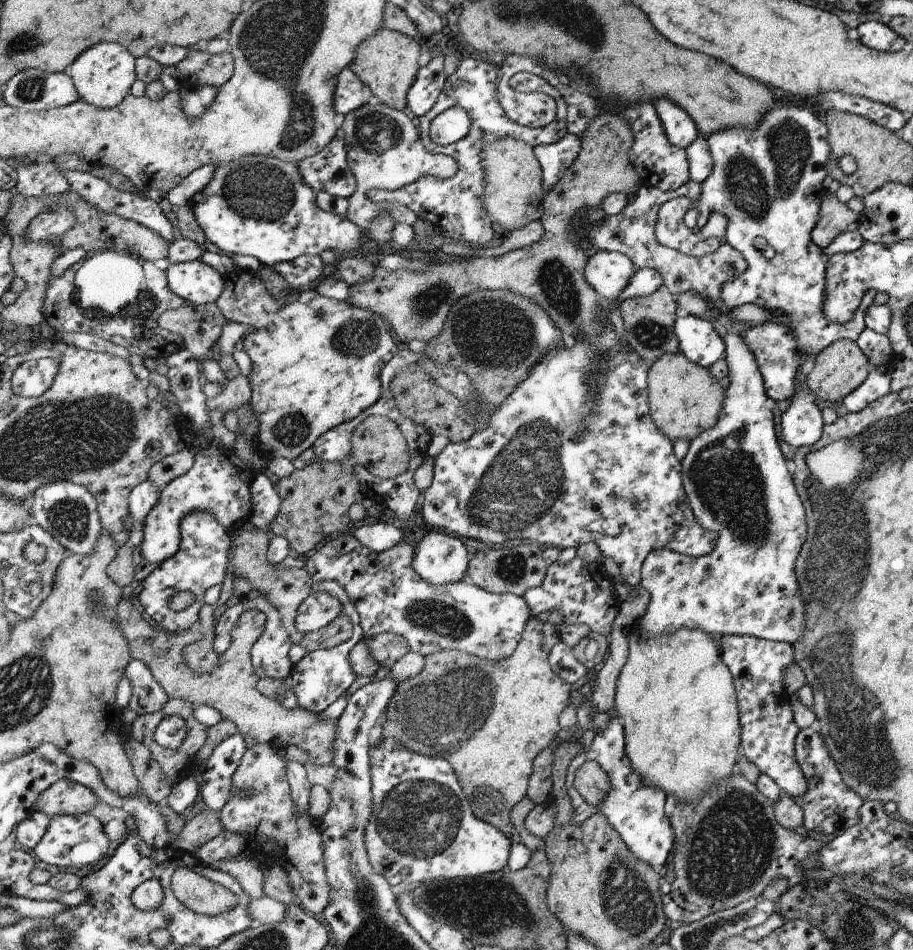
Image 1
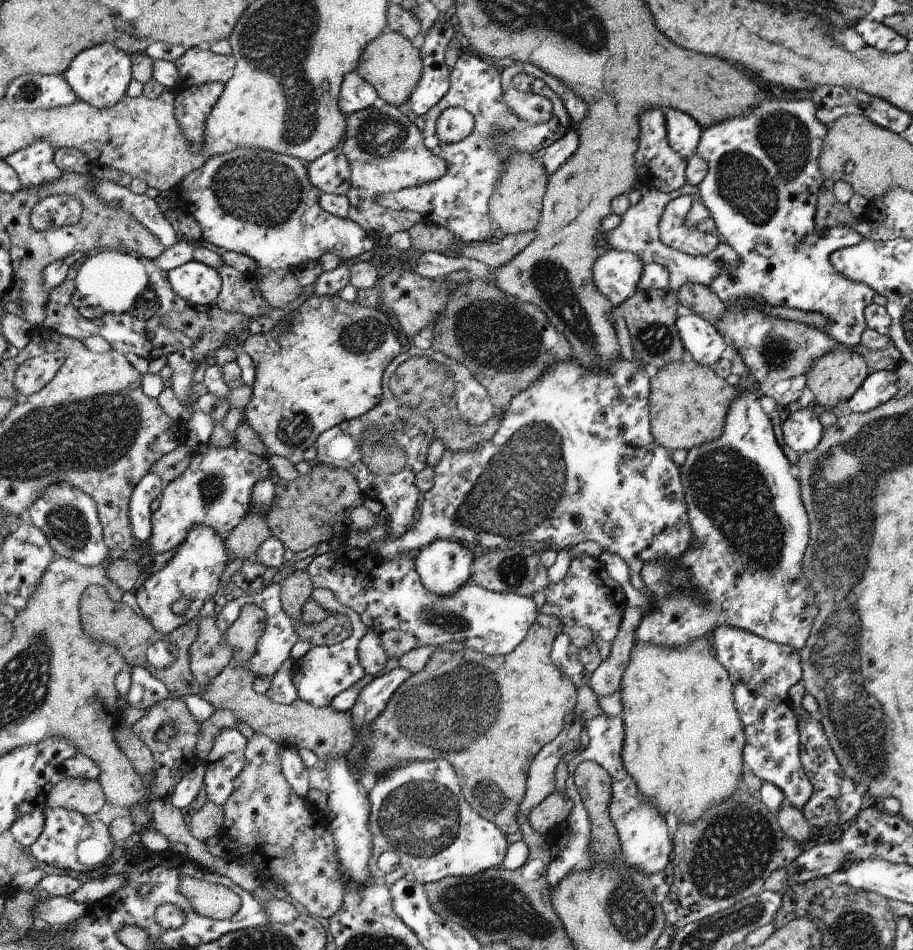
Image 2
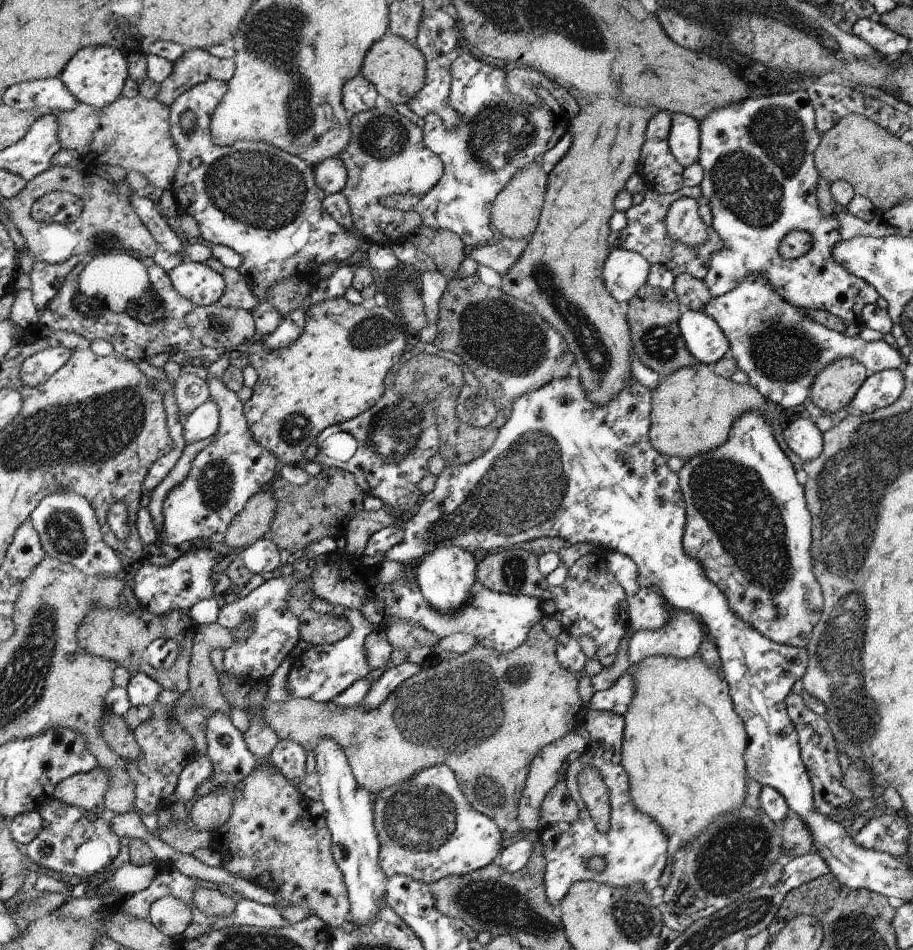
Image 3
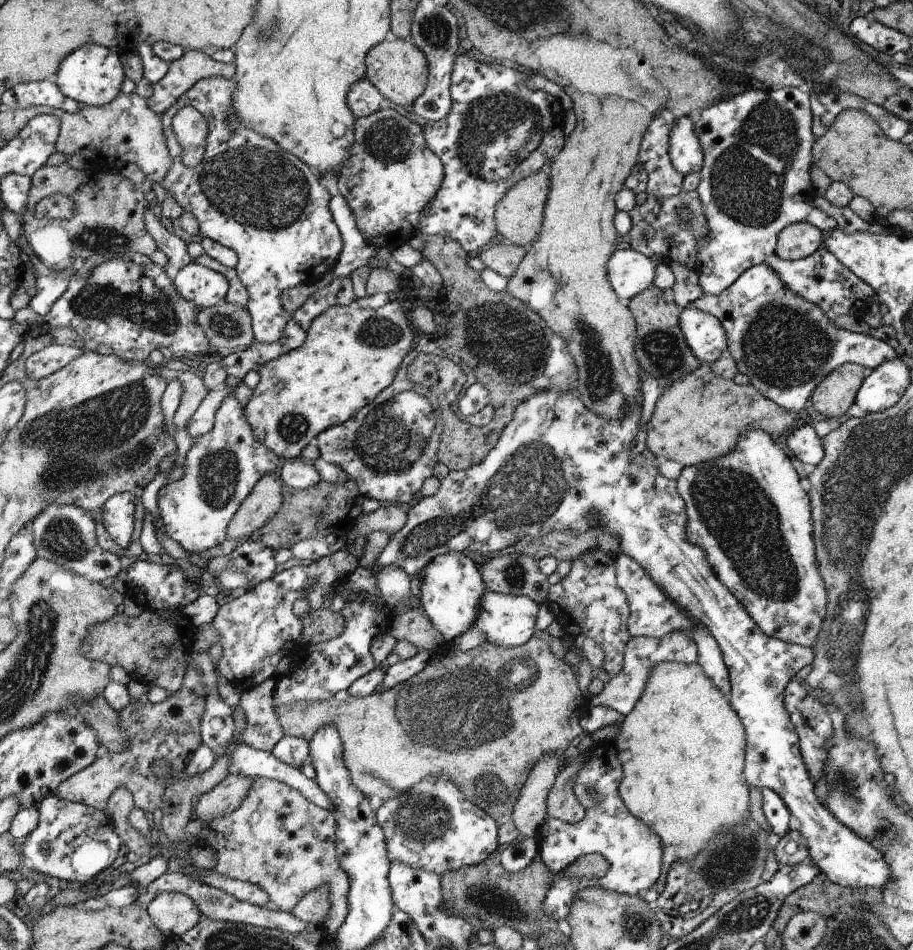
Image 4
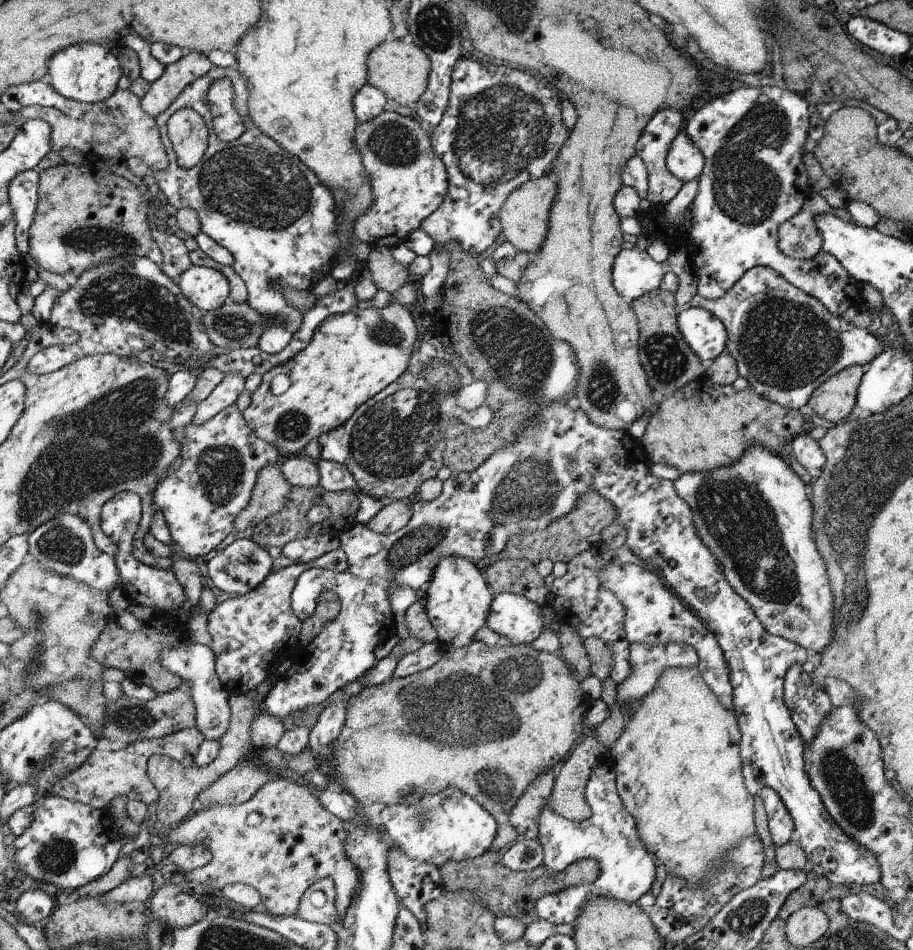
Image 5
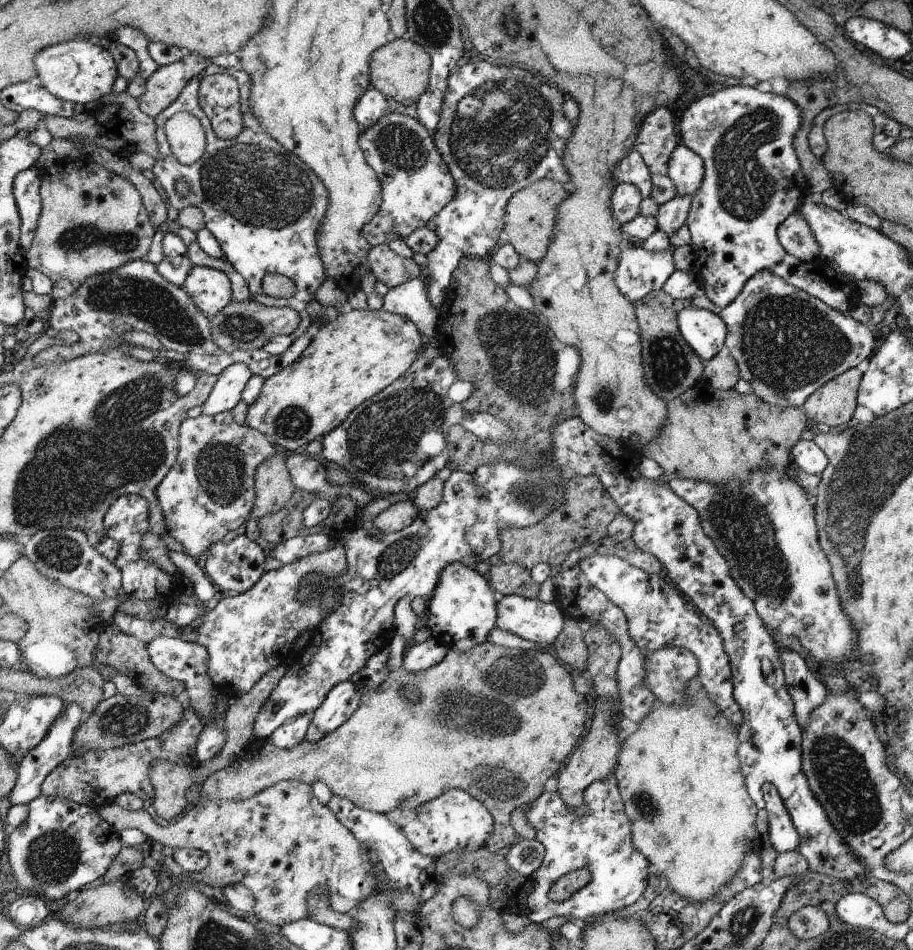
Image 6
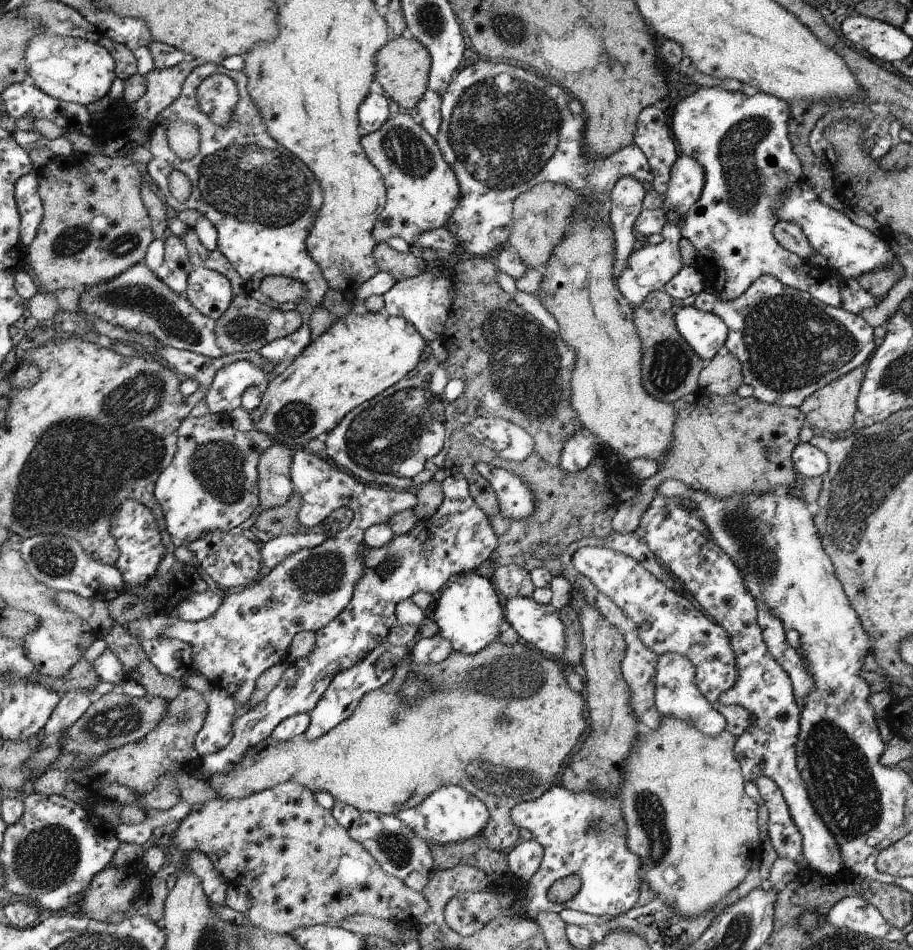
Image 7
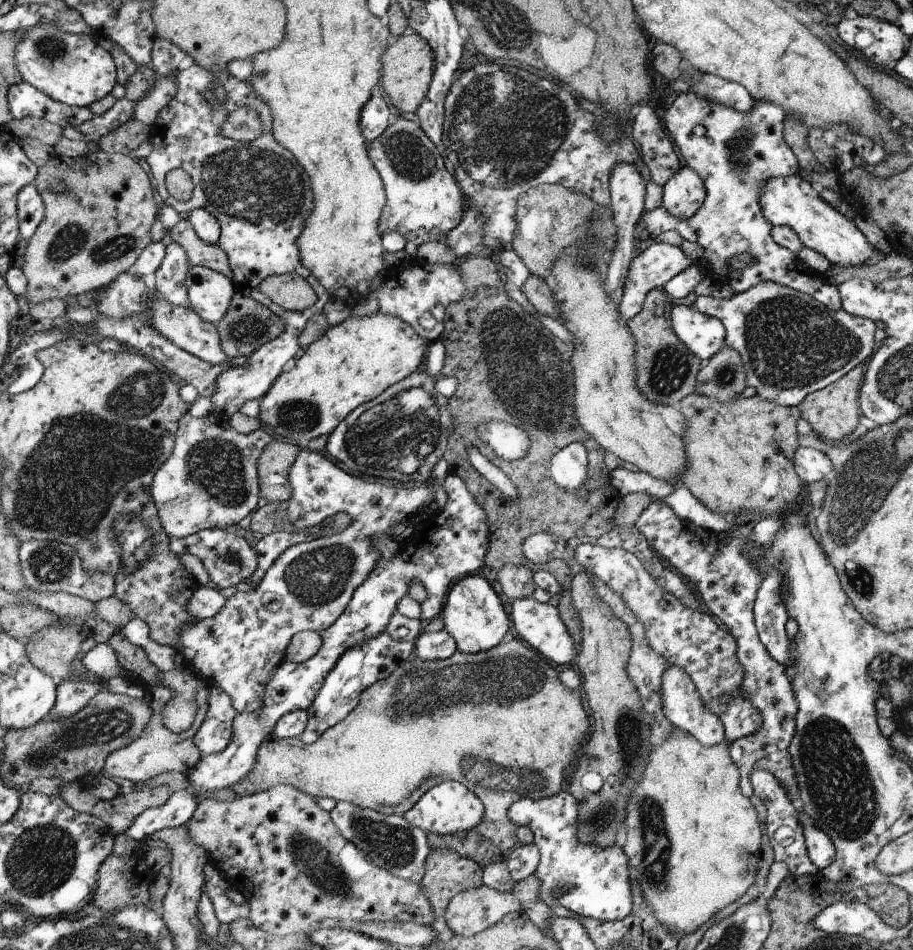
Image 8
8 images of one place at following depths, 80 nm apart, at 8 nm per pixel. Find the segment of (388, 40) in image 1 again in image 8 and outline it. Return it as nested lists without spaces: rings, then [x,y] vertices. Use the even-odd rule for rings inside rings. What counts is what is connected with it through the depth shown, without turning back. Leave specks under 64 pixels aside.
[[[405,32],[384,52],[382,64],[384,75],[380,87],[390,107],[396,108],[399,115],[416,113],[429,92],[429,84],[435,74],[436,60],[430,44],[416,32]]]

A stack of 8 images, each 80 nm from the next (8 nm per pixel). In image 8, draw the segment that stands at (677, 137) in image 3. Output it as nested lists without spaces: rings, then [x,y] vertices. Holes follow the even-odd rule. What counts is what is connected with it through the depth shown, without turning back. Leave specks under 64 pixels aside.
[[[686,165],[663,186],[661,206],[670,215],[687,219],[702,206],[704,199],[705,182],[691,166]]]

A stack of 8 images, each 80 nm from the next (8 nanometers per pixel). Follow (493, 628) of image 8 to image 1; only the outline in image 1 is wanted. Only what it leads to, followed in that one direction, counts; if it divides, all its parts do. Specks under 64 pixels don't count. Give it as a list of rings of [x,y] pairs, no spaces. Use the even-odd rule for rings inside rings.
[[[428,531],[412,551],[413,569],[431,585],[447,585],[466,578],[468,550],[444,531]]]

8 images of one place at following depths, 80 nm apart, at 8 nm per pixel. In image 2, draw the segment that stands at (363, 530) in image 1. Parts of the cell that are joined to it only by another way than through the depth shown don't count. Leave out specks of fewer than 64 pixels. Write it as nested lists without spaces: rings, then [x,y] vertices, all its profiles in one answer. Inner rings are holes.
[[[620,358],[614,359],[603,371],[600,367],[585,367],[580,363],[572,364],[572,360],[568,362],[558,363],[545,372],[546,376],[542,376],[536,383],[530,384],[530,388],[522,391],[510,403],[509,411],[506,416],[502,416],[501,426],[492,439],[481,444],[474,452],[450,452],[445,450],[444,455],[438,464],[433,468],[434,484],[432,488],[425,492],[422,506],[420,506],[420,519],[413,524],[403,536],[393,542],[385,543],[385,532],[387,526],[379,524],[374,526],[368,532],[360,532],[360,530],[351,530],[347,536],[346,544],[351,547],[368,548],[369,550],[378,552],[386,560],[392,560],[394,556],[407,555],[410,551],[422,551],[434,540],[451,540],[464,544],[476,544],[484,546],[484,548],[506,549],[515,544],[550,544],[554,549],[570,549],[585,540],[594,540],[602,546],[602,550],[620,555],[630,566],[630,572],[633,573],[631,581],[634,588],[642,591],[646,588],[643,579],[643,571],[649,564],[654,562],[670,562],[670,586],[674,588],[674,592],[682,592],[684,588],[696,588],[694,586],[693,574],[686,568],[684,564],[678,564],[678,560],[682,558],[684,548],[692,542],[692,525],[689,519],[689,505],[685,499],[684,485],[681,483],[681,467],[674,464],[672,454],[668,452],[661,444],[657,443],[656,437],[652,431],[652,417],[649,415],[649,399],[652,388],[648,375],[643,367],[644,364],[638,361],[630,361]]]

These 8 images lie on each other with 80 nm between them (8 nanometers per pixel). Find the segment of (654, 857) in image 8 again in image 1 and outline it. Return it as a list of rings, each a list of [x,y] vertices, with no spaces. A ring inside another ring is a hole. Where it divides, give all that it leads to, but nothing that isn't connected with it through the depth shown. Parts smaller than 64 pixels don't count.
[[[637,621],[632,624],[630,632],[627,634],[629,644],[629,655],[626,664],[620,670],[615,686],[615,710],[624,720],[623,728],[625,729],[626,754],[629,756],[632,768],[643,778],[646,785],[661,788],[663,791],[670,793],[679,802],[682,800],[694,800],[698,796],[702,796],[708,790],[708,784],[712,784],[715,780],[722,777],[730,776],[734,762],[739,760],[738,748],[740,748],[740,725],[738,722],[738,705],[737,692],[734,686],[732,673],[729,666],[724,660],[720,660],[720,650],[716,646],[716,638],[714,634],[707,633],[702,629],[691,629],[688,627],[679,628],[676,632],[669,635],[660,633],[650,633],[640,627]]]

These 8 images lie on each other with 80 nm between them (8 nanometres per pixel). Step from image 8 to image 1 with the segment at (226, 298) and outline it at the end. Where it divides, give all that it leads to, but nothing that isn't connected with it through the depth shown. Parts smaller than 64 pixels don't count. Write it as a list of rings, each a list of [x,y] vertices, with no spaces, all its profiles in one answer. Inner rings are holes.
[[[200,260],[171,264],[165,273],[170,290],[192,305],[216,303],[225,290],[224,276]]]

